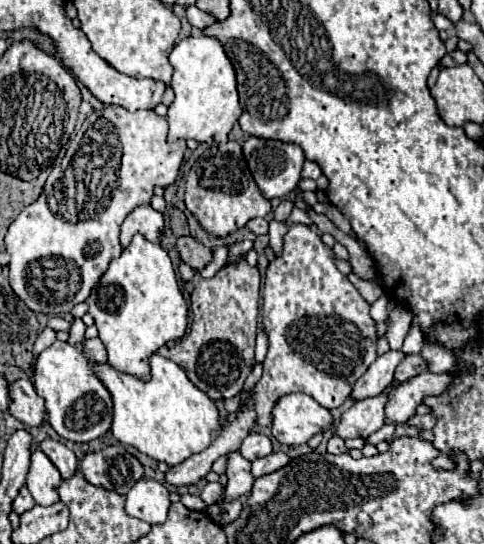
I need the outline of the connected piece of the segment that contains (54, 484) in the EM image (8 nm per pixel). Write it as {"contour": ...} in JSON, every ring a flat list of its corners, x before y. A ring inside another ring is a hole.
{"contour":[[36,449,30,457,30,471,26,479,26,487,32,493,38,505,52,505,58,501,60,487,60,471,52,465,52,461]]}

